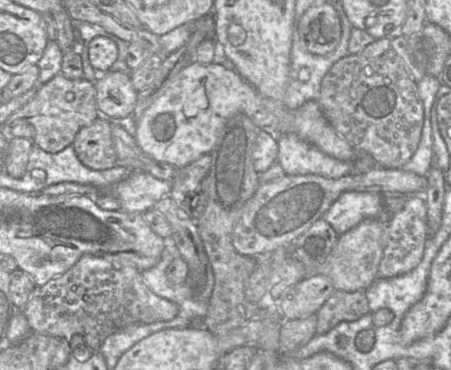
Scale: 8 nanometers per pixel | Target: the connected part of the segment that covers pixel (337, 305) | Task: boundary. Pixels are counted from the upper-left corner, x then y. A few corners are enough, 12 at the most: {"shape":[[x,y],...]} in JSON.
{"shape":[[335,290],[316,312],[316,335],[369,312],[363,290]]}

